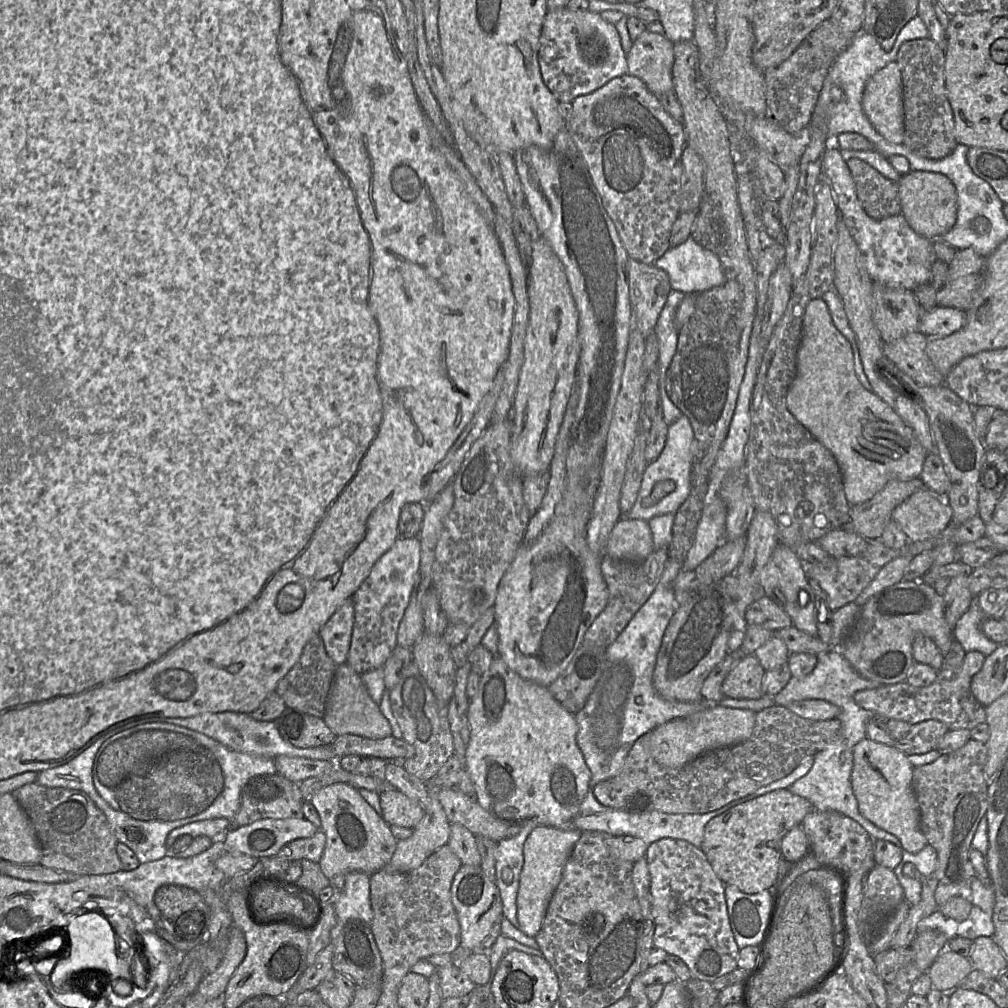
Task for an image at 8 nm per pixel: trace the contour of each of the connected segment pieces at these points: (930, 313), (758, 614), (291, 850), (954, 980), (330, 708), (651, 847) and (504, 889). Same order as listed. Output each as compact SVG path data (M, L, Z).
M937 306L925 310L919 323L919 331L929 338L944 337L960 331L967 323L967 312Z
M766 595L746 607L743 619L746 625L755 624L771 631L793 625L785 610Z
M318 830L311 838L297 839L284 845L274 857L288 862L308 860L319 864L325 844L325 834Z
M946 950L938 956L926 974L931 980L932 989L950 995L973 969L970 959Z
M346 663L337 666L322 719L336 736L352 734L370 739L392 736L391 725L381 713L379 704L370 697L361 674Z
M664 838L649 844L644 858L651 879L651 913L655 923L654 946L682 959L690 969L692 978L710 983L738 968L740 949L729 922L725 885L716 876L701 848L685 840Z
M538 823L520 825L520 832L514 837L498 842L495 852L495 882L502 899L504 917L517 929L520 928L517 919L517 894L524 865L523 846L532 830L539 826Z

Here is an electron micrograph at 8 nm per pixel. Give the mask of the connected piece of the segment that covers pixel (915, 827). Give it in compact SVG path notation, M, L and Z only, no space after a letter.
M869 737L854 747L851 785L860 813L880 829L894 835L907 852L917 854L927 845L927 840L920 829L912 772L908 757L893 747Z

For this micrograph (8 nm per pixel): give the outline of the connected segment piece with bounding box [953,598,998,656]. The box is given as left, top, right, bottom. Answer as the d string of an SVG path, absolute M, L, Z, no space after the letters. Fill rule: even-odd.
M973 598L973 603L957 621L953 629L954 639L965 652L978 651L990 655L998 646L981 631L982 622L987 619Z

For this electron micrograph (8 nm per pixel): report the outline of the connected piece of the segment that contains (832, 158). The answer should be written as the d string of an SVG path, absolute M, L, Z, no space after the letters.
M829 147L825 150L822 171L835 195L839 218L844 221L861 251L874 283L912 291L927 283L931 278L932 265L937 259L934 240L916 233L902 213L883 220L871 218L859 202L854 179L839 149Z

